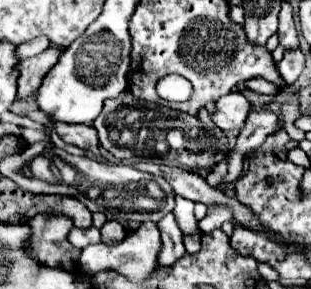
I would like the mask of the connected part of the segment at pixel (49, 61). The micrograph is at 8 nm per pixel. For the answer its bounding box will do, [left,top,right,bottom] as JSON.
[17,47,63,99]

